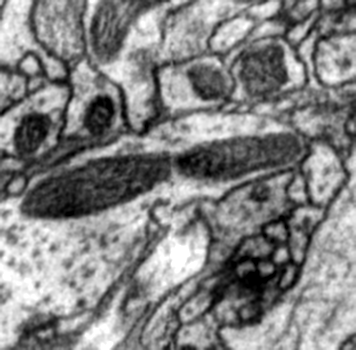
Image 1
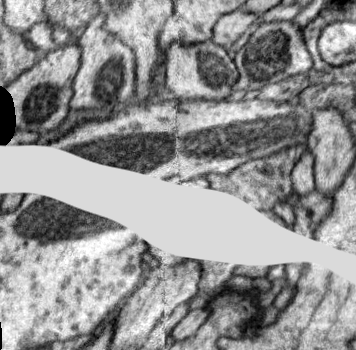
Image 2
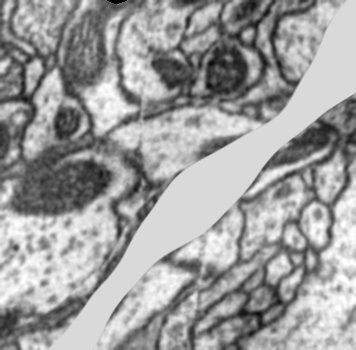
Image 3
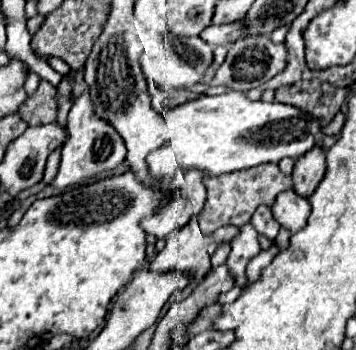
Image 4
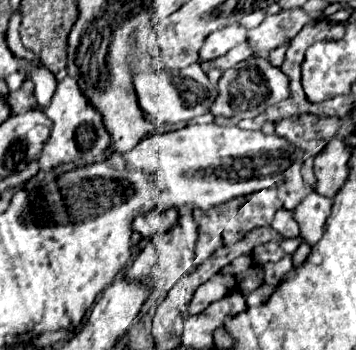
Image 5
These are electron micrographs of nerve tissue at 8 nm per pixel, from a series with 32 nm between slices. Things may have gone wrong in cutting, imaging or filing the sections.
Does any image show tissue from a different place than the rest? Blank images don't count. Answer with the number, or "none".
none

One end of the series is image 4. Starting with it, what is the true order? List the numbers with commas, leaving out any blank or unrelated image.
4, 3, 5, 1, 2

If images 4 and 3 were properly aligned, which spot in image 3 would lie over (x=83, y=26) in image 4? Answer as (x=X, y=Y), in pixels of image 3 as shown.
(x=56, y=11)

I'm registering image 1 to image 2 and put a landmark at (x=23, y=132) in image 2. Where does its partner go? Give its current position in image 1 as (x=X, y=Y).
(x=16, y=157)

